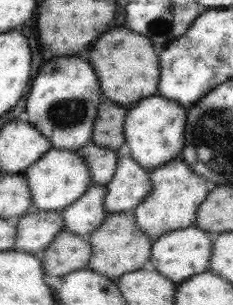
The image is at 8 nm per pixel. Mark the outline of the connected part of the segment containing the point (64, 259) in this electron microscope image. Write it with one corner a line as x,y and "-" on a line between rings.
62,229
46,245
41,267
48,276
64,276
75,270
86,269
90,245
85,237

